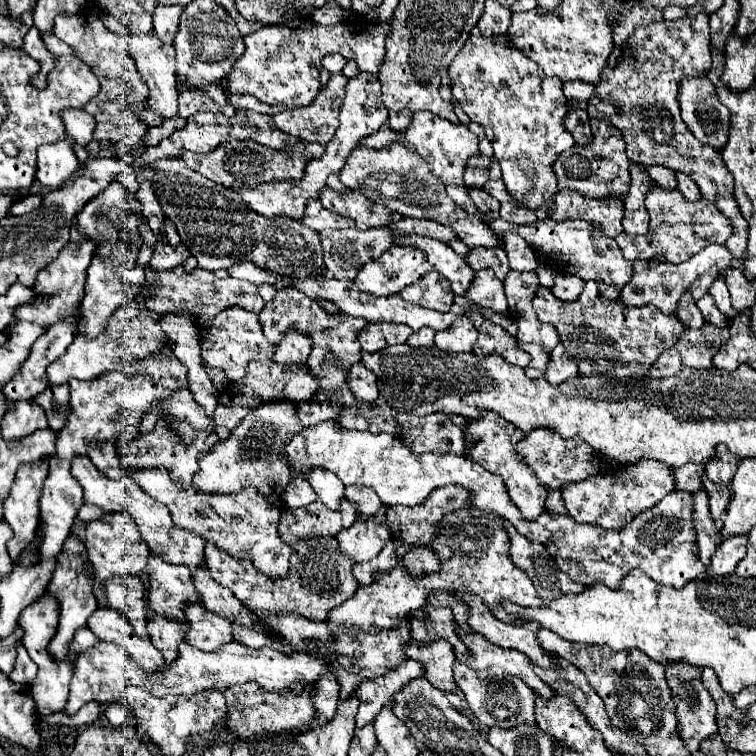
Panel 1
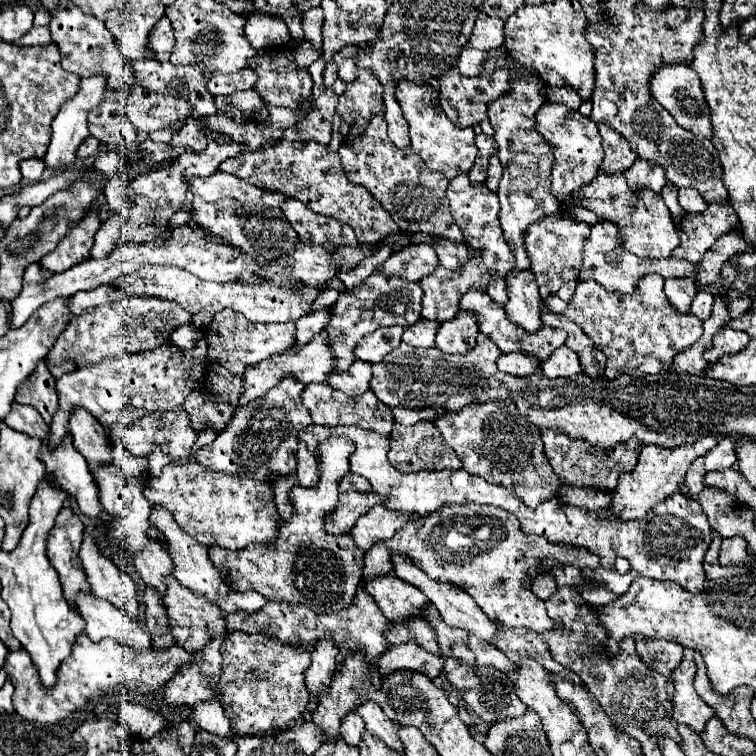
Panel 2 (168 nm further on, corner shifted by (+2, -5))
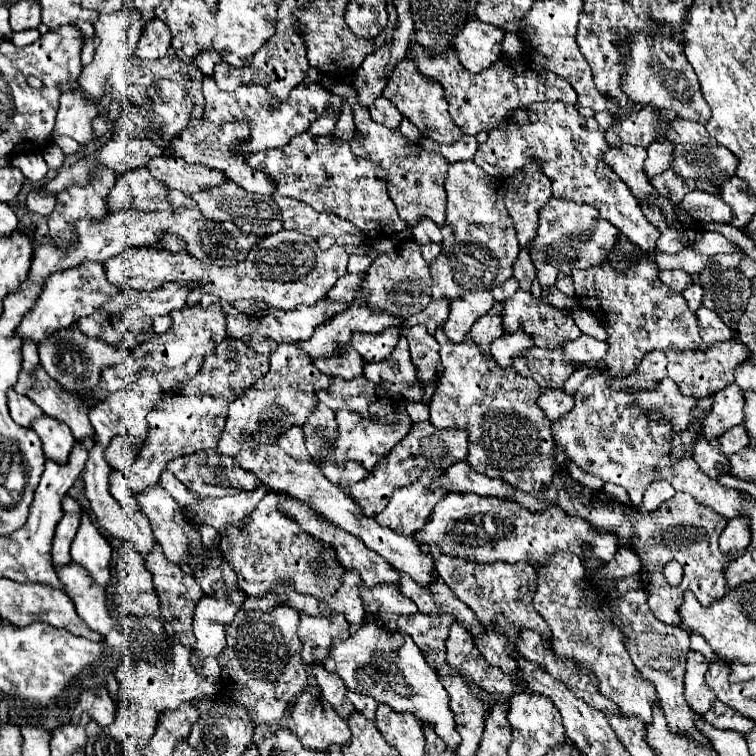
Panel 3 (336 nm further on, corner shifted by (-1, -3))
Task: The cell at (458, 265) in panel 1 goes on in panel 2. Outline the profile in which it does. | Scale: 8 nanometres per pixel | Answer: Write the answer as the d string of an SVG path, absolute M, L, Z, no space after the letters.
M470 288L470 290L462 296L462 300L460 300L460 310L472 312L474 318L476 318L476 322L478 322L478 326L480 326L480 332L486 334L486 336L490 336L490 340L492 340L492 342L500 348L500 352L504 352L504 354L508 354L508 352L520 352L520 354L528 354L528 356L532 356L532 358L536 358L536 360L540 360L540 362L546 362L546 358L548 358L556 348L560 348L560 346L564 344L564 340L566 340L566 336L564 336L562 330L552 330L552 328L548 328L548 326L542 326L536 334L528 334L522 326L516 326L516 324L508 322L508 316L506 316L506 312L504 312L504 306L492 302L492 298L490 298L486 292L476 290L476 288Z

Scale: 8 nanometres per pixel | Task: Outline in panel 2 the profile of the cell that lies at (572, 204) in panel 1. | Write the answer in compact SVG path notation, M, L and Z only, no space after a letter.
M598 174L598 178L594 178L588 186L572 192L570 196L576 206L592 210L600 220L614 222L618 226L620 246L624 246L638 258L668 258L680 242L674 220L662 196L656 192L630 194L624 182L624 174Z

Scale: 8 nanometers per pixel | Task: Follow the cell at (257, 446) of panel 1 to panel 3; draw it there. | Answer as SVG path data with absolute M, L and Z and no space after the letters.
M279 344L279 348L271 354L269 372L229 404L227 424L217 446L219 452L235 456L235 452L239 452L239 436L243 436L243 428L247 428L247 432L255 432L255 440L263 440L263 444L275 444L275 436L279 436L283 428L301 426L303 420L311 416L311 408L317 404L315 392L325 384L331 384L331 380L331 376L315 368L303 348L295 344Z

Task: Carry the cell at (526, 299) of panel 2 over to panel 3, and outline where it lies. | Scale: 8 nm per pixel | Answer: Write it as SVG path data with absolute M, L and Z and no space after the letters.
M521 248L517 260L515 260L515 268L513 268L513 276L519 280L521 288L531 288L531 280L535 278L535 266L529 258L529 250Z

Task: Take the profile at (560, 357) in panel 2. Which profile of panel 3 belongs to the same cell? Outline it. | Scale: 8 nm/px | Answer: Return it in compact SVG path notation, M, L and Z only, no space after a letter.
M583 334L581 338L577 338L573 342L567 342L563 348L567 352L567 360L575 360L575 362L579 362L579 366L583 366L589 360L605 358L609 344L607 342L599 342L599 340L591 338L591 336Z

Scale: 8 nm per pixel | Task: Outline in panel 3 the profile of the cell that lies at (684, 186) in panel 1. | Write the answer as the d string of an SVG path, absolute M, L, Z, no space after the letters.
M689 192L683 198L683 208L701 222L715 222L715 224L729 224L733 218L733 210L717 196L709 192Z

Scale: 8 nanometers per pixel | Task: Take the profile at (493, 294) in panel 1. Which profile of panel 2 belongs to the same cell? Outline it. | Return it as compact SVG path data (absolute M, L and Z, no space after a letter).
M494 276L490 282L488 282L488 288L486 288L488 296L498 302L498 304L506 304L508 302L508 296L506 296L506 286L504 286L504 278L498 278Z

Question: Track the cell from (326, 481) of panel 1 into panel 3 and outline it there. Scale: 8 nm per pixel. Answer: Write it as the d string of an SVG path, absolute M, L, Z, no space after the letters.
M291 426L289 430L285 430L283 434L277 436L277 444L289 454L295 456L299 460L311 460L311 456L307 456L307 448L303 444L303 430L299 426Z

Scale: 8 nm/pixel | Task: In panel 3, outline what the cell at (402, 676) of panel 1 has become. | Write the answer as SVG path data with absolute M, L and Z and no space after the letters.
M415 612L411 616L399 616L397 630L409 634L423 652L425 660L433 668L439 668L445 662L445 640L451 622L455 622L451 614Z

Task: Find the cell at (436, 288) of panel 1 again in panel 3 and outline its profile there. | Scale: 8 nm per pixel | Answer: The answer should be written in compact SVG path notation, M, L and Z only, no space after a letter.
M473 160L449 164L447 222L441 226L441 254L431 262L433 300L455 300L463 292L493 290L513 276L511 268L519 254L513 220L503 204L503 184L483 172Z

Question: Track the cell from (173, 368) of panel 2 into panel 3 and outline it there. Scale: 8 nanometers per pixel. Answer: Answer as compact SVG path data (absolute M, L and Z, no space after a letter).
M201 304L195 306L185 306L179 312L171 312L171 332L165 332L161 336L155 336L153 340L139 344L135 350L127 354L127 358L115 366L109 366L103 370L99 388L95 388L93 398L99 402L103 400L109 392L121 390L123 386L135 382L137 372L141 370L153 370L157 374L157 380L165 392L175 392L179 384L183 384L187 378L193 378L201 366L205 356L215 352L217 344L227 338L225 332L225 312L221 304L211 304L207 308L201 308Z

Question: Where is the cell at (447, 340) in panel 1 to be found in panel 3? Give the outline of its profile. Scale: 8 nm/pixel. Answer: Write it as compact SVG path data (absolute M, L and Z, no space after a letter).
M489 290L467 292L467 294L455 298L451 302L451 312L449 312L449 318L443 326L443 330L447 332L447 336L451 340L455 340L455 342L463 340L463 336L471 330L475 320L479 320L479 316L485 316L493 308L493 304L495 304L495 300Z

